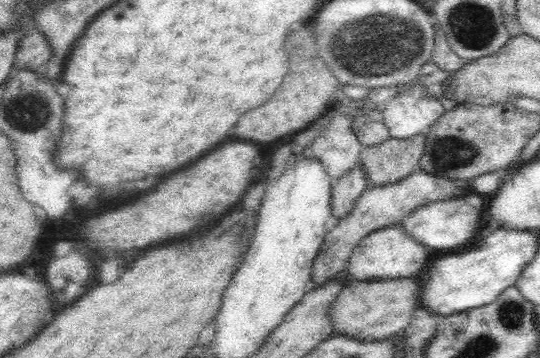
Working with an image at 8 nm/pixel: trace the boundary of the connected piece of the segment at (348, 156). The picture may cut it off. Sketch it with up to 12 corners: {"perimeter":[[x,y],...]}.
{"perimeter":[[334,113],[304,159],[320,159],[332,189],[360,165],[352,115]]}

